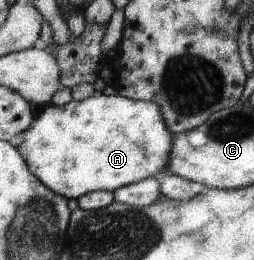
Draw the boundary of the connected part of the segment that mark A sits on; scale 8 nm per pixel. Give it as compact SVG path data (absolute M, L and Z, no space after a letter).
M97 92L81 102L71 100L63 106L46 106L21 136L23 141L17 148L29 164L29 170L57 194L76 200L90 192L115 192L122 186L148 178L158 178L160 174L164 174L166 168L168 169L174 142L174 135L158 102L135 100L121 95L108 96Z

